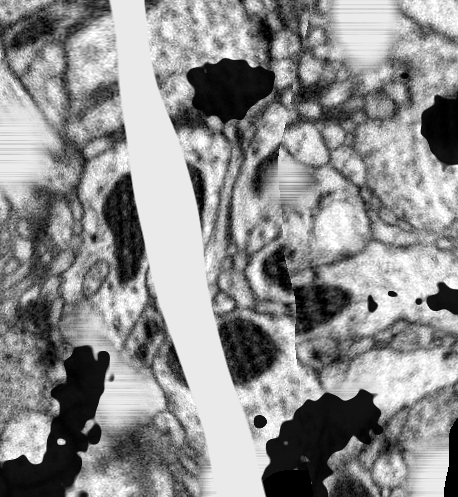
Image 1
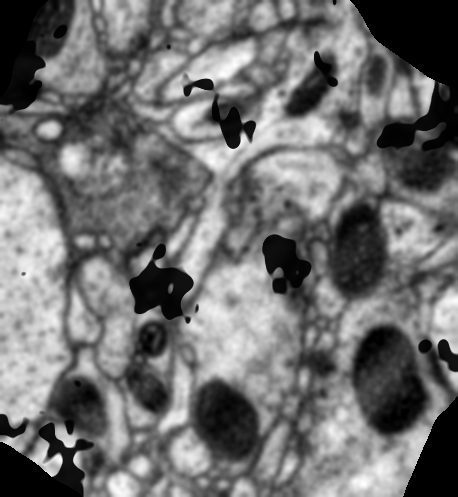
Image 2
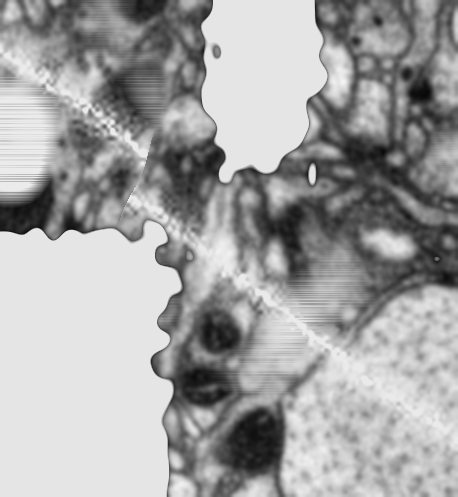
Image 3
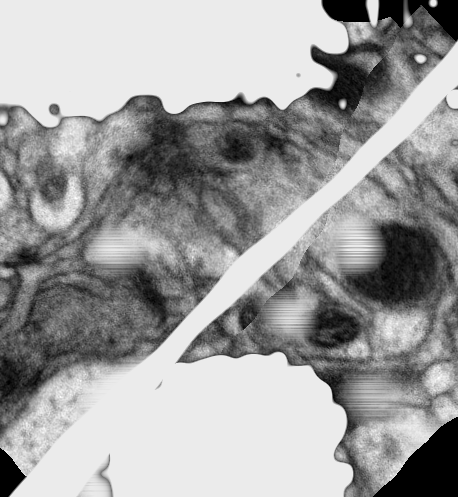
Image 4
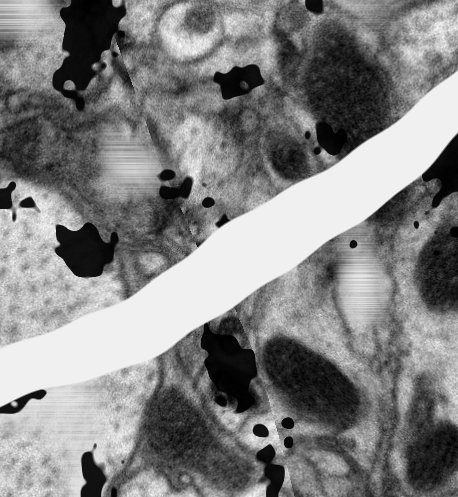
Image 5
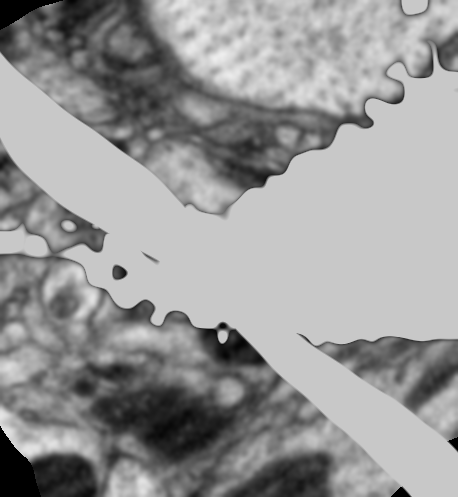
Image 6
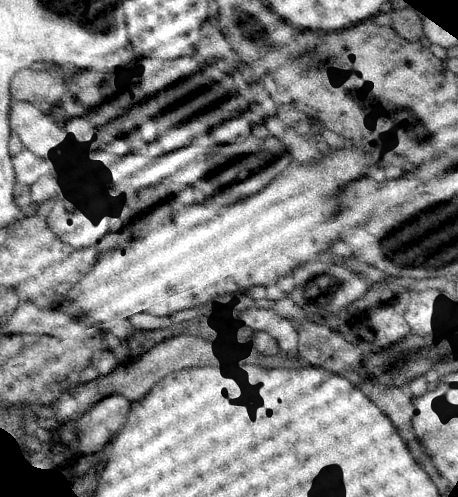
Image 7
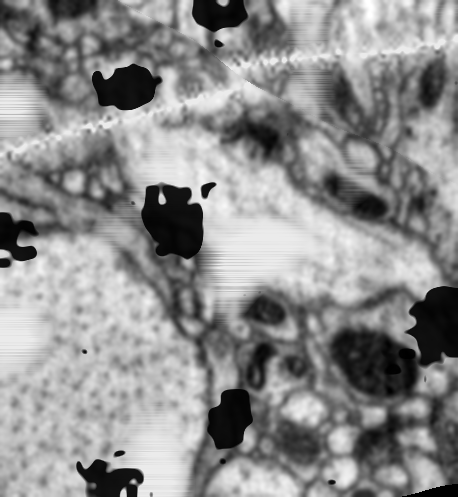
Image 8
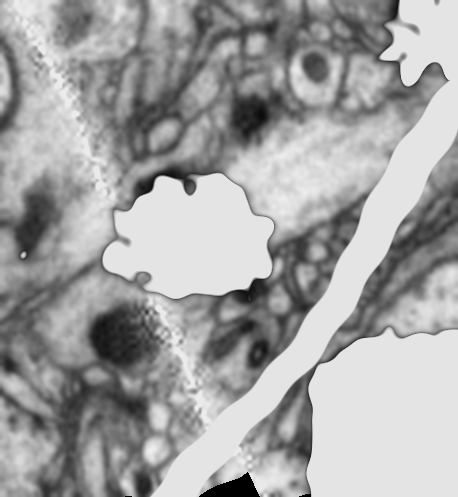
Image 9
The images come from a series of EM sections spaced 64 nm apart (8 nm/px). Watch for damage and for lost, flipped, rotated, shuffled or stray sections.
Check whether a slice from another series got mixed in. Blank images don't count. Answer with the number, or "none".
1

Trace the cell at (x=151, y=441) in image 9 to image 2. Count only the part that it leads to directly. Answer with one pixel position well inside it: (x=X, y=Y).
(x=124, y=489)

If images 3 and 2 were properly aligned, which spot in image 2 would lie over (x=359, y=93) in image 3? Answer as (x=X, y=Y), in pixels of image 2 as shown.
(x=180, y=69)

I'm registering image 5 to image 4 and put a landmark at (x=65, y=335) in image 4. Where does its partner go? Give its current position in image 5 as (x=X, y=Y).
(x=75, y=171)

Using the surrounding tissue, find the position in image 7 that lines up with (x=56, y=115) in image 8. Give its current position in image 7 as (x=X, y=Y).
(x=13, y=325)

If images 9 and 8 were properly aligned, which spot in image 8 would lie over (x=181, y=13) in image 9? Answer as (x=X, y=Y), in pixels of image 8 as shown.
(x=298, y=36)

